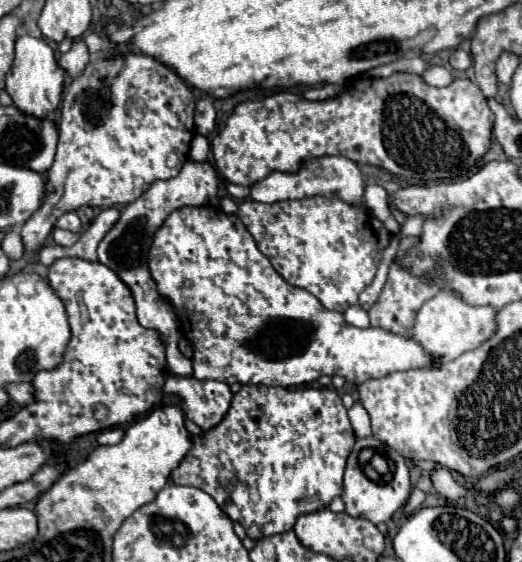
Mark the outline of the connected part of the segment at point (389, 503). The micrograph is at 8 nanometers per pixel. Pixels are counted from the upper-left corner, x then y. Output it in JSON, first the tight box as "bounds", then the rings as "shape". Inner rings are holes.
{"bounds":[342,437,412,523],"shape":[[[366,437],[366,439],[356,439],[356,445],[348,457],[348,463],[346,463],[346,473],[344,473],[344,491],[342,491],[342,501],[346,505],[346,513],[352,515],[352,517],[366,517],[370,519],[372,523],[382,523],[382,521],[390,521],[392,515],[406,505],[408,497],[410,497],[410,491],[412,491],[412,483],[410,483],[410,469],[406,465],[406,459],[398,453],[394,453],[394,449],[386,447],[384,443],[380,443],[378,439],[374,437]],[[364,447],[372,447],[376,449],[380,455],[386,457],[388,461],[388,475],[380,477],[380,481],[370,481],[366,475],[364,475],[364,467],[358,463],[358,453],[364,449]]]}

